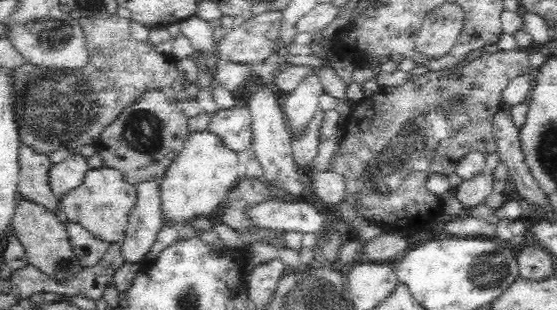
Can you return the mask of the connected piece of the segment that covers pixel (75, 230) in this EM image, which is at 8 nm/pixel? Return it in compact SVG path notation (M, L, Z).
M66 221L64 225L67 230L71 251L78 258L80 270L94 266L103 258L102 256L106 254L111 242L104 242L94 238L88 230L74 222Z

